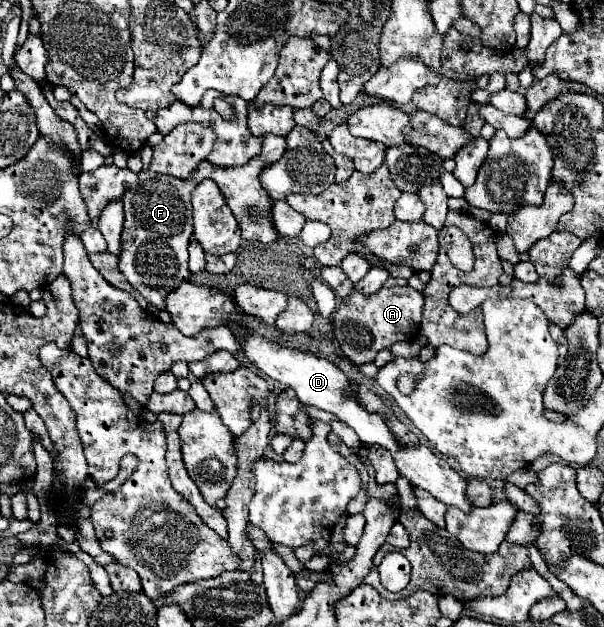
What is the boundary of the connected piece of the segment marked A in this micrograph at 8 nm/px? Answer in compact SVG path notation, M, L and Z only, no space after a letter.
M394 286L394 288L380 288L372 296L364 296L360 292L354 292L350 296L348 304L340 304L332 320L336 324L334 336L338 338L344 354L354 362L354 364L364 364L372 362L374 356L388 348L390 344L406 338L414 338L418 332L414 332L420 324L424 308L424 296L422 292L414 290L412 286Z

